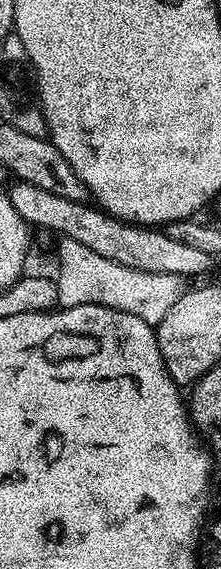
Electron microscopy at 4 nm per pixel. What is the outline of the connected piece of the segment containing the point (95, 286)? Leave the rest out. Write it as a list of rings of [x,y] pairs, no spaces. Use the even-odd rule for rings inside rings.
[[[62,239],[57,248],[57,303],[61,308],[98,304],[123,314],[133,314],[143,322],[158,325],[167,318],[175,302],[183,298],[191,287],[190,277],[183,274],[147,273],[144,270],[124,268],[79,242]]]

